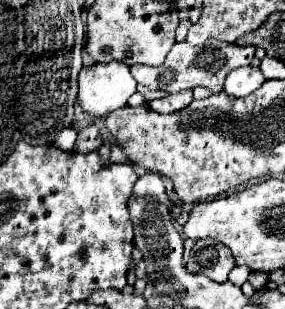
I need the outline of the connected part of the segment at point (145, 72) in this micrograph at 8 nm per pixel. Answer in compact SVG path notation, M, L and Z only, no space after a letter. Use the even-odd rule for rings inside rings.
M210 39L206 45L200 45L200 47L192 47L188 41L182 41L182 43L174 43L166 61L160 67L132 65L130 69L132 69L132 77L140 85L146 85L148 89L162 89L168 93L178 93L182 89L194 89L194 87L202 85L202 87L210 89L210 93L218 93L224 85L224 77L232 69L250 65L250 61L254 59L254 51L256 51L256 47L252 47L252 45L240 47L240 45L224 43L224 41L216 41L216 39Z

